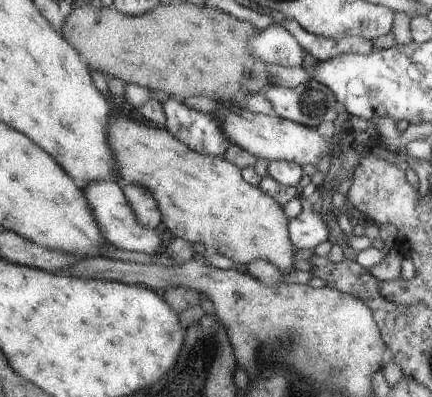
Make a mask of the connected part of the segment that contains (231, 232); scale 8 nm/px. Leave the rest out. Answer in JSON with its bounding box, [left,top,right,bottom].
[110,112,296,270]

